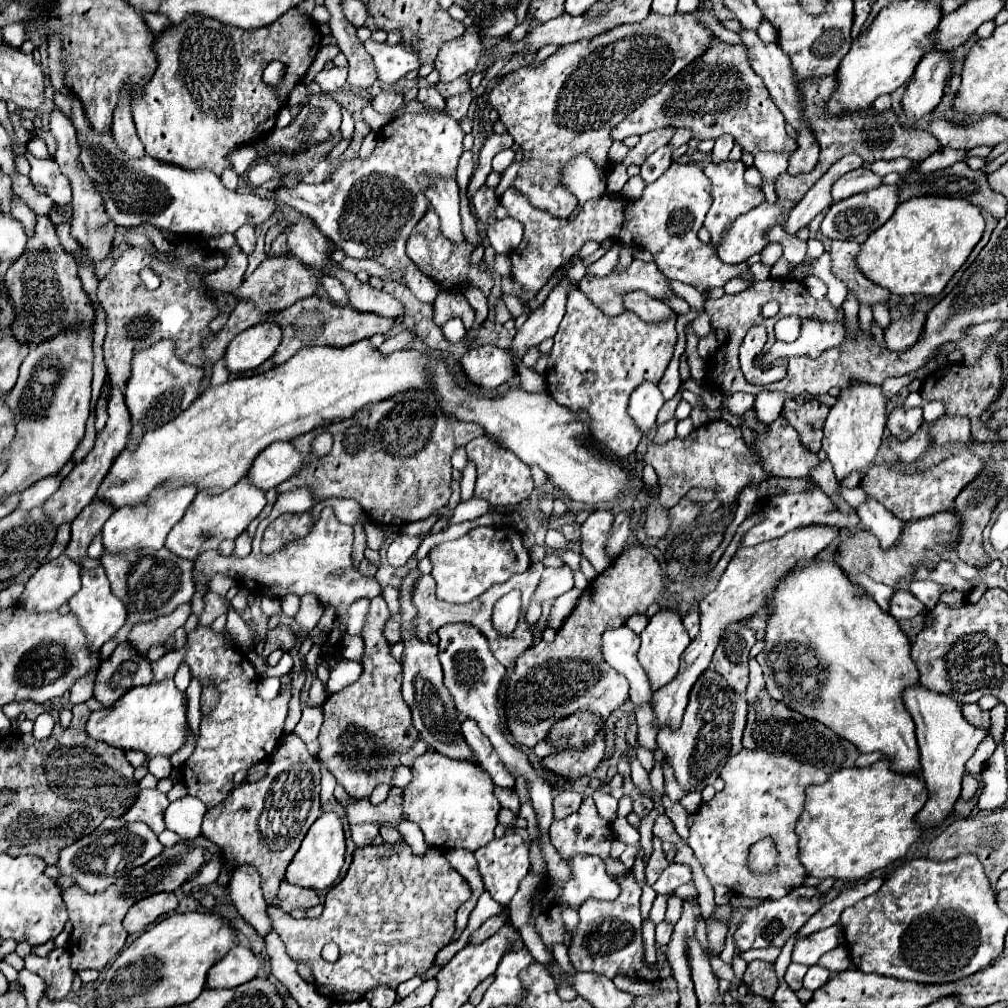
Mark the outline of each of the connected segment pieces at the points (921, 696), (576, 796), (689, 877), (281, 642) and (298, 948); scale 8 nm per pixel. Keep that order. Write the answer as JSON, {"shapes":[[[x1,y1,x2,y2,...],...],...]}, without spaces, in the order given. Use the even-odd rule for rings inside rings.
{"shapes":[[[921,683,907,687,903,691,903,703,915,721,917,745,921,753,921,773,929,789,929,799,925,807,917,813,917,821,923,827,931,827,943,823,945,817,953,811,953,805,961,791,961,777,965,773,965,763,975,753,983,737,991,731,991,726,987,729,973,727,961,715,961,707,953,699,949,699,949,695,939,695,937,691,929,691]],[[565,791,561,795,557,795,553,799,553,811,555,811,555,819,565,819,569,817,573,811,577,811,581,805,581,793,575,791]],[[671,863,661,875,659,879,653,883,653,889,657,894,668,894,676,890,685,883,693,883,693,873,689,865,679,865,679,863]],[[277,625,275,629,271,629,269,633,267,633,267,641,265,641,265,647,263,647,263,657,267,657,271,651,275,651,277,647,281,647,281,649,285,649,285,651,289,651,293,645,295,645,295,641,297,641,297,637,295,637,295,633,293,633,293,629,291,627,287,627,287,625]],[[405,841,399,845,381,843,379,847,357,847,345,879,331,887,331,891,325,895,325,909,319,917,293,919,275,905,267,907,267,915,273,929,287,945,289,957,295,961,307,961,311,965,317,991,323,997,333,999,333,1003,351,1003,359,1001,365,993,381,985,397,989,399,983,411,979,415,973,425,973,433,965,435,953,451,941,455,931,455,911,463,901,469,899,469,895,471,889,467,881,447,863,441,849,431,849,425,857,417,857,411,853],[329,941,339,945,339,961,335,963,321,959,321,949]]]}

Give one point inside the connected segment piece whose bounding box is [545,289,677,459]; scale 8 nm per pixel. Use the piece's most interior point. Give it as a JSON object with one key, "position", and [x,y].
{"position":[596,362]}

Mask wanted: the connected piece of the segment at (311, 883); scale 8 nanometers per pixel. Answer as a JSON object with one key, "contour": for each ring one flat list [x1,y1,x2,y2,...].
{"contour":[[335,811,321,813,317,823,313,823,313,827,307,831,297,855,293,857,293,863,287,867,285,879,293,885,321,891,335,883,335,879,341,873,343,863,345,863,345,831,343,831,341,817]]}

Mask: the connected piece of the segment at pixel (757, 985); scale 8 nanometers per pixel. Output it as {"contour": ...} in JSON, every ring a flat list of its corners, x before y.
{"contour":[[751,961,747,965,743,979,755,995,761,995,761,997,767,997,767,999,773,997,777,983,779,983,773,963,767,963,767,961]]}

